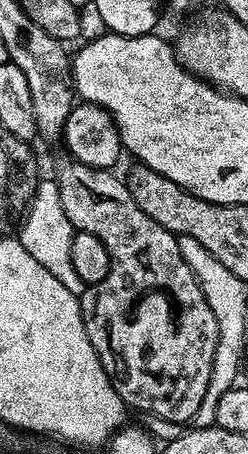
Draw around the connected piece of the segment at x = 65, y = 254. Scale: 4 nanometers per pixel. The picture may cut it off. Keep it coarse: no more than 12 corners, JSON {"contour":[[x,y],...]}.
{"contour":[[38,180],[19,240],[67,291],[84,293],[75,275],[75,230],[56,180]]}

